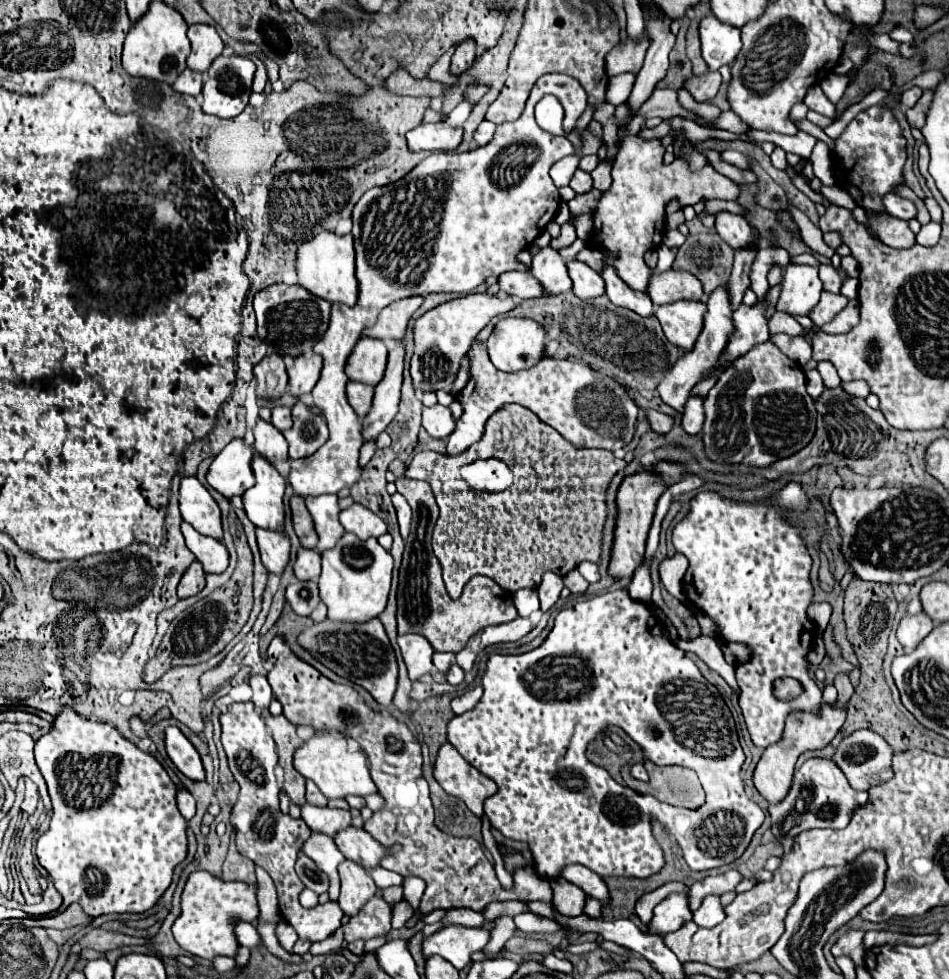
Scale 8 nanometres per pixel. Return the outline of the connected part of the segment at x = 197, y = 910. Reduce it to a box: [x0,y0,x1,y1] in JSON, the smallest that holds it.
[175,870,259,960]

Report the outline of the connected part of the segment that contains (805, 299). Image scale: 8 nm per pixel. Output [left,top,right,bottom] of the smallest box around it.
[777,264,823,316]

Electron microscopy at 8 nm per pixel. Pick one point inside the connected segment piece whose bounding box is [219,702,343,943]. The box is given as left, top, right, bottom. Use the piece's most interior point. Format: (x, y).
(272, 839)

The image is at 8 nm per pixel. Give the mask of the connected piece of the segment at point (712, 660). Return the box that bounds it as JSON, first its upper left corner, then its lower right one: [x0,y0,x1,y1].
[677,636,739,696]

